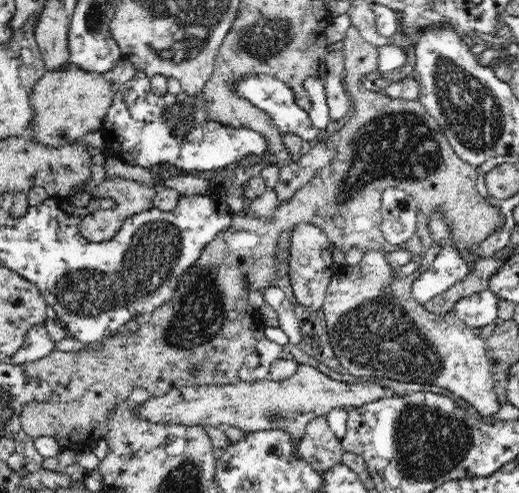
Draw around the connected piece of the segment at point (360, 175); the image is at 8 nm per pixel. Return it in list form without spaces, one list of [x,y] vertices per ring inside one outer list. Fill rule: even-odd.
[[[351,25],[351,27],[347,30],[345,39],[342,41],[343,45],[345,45],[345,56],[344,56],[344,72],[347,76],[343,80],[344,86],[347,91],[351,93],[351,97],[353,97],[353,116],[347,120],[343,127],[339,127],[337,131],[337,135],[335,138],[335,142],[337,144],[337,154],[333,160],[331,160],[330,165],[317,170],[317,173],[313,176],[313,179],[303,185],[300,186],[294,193],[291,198],[288,198],[286,201],[282,203],[276,204],[271,214],[261,215],[261,220],[259,220],[259,215],[256,214],[243,214],[243,215],[232,215],[229,219],[230,224],[225,229],[217,233],[217,236],[204,246],[204,249],[200,252],[199,258],[186,270],[186,273],[183,273],[180,276],[177,288],[174,290],[173,296],[161,306],[155,308],[155,311],[152,315],[148,316],[145,319],[143,324],[140,324],[140,328],[135,332],[127,333],[124,329],[119,330],[117,333],[113,333],[109,336],[104,336],[102,339],[99,339],[97,342],[86,343],[86,345],[77,352],[65,352],[54,350],[51,354],[40,358],[39,360],[35,360],[33,362],[28,362],[23,365],[24,367],[24,376],[26,378],[37,378],[43,381],[46,381],[52,389],[51,395],[49,396],[49,400],[42,401],[41,403],[25,403],[24,407],[21,411],[20,421],[23,427],[25,434],[32,436],[33,438],[37,438],[39,436],[50,436],[54,438],[63,448],[68,448],[73,451],[79,452],[83,449],[87,449],[91,446],[91,444],[97,442],[100,438],[105,436],[108,431],[108,427],[106,426],[106,418],[108,417],[108,412],[111,409],[114,409],[117,404],[122,403],[123,401],[129,401],[131,391],[135,386],[140,386],[144,388],[146,392],[149,392],[151,397],[160,397],[167,394],[171,389],[177,389],[184,386],[195,386],[195,385],[223,385],[223,384],[235,384],[240,381],[239,378],[239,370],[243,366],[245,362],[245,358],[247,354],[253,352],[255,350],[257,342],[261,340],[264,336],[263,331],[266,326],[262,323],[257,323],[256,316],[258,312],[253,310],[253,307],[249,304],[247,296],[249,295],[249,291],[247,291],[247,287],[243,287],[243,280],[246,280],[249,285],[248,288],[253,290],[261,290],[263,288],[267,288],[270,286],[275,286],[277,284],[277,267],[275,265],[275,254],[277,252],[277,232],[291,232],[292,228],[296,224],[307,223],[307,224],[315,224],[325,233],[327,233],[327,238],[329,239],[330,248],[332,251],[343,251],[346,252],[352,248],[353,246],[358,246],[362,249],[363,252],[368,251],[369,249],[383,249],[383,253],[387,254],[393,252],[395,249],[405,249],[411,252],[411,256],[413,258],[417,258],[417,256],[424,255],[427,250],[432,250],[432,246],[435,243],[435,240],[432,236],[428,228],[429,220],[431,220],[431,216],[435,216],[435,212],[442,212],[443,220],[446,220],[446,223],[449,224],[447,227],[447,232],[452,234],[452,242],[454,242],[454,246],[456,249],[462,254],[462,257],[466,262],[468,262],[468,266],[473,268],[477,258],[473,257],[473,255],[469,255],[467,250],[473,250],[473,248],[477,248],[477,244],[481,241],[485,240],[485,238],[496,232],[497,228],[503,224],[503,215],[497,207],[493,207],[487,200],[483,200],[483,197],[477,192],[475,185],[478,180],[478,173],[475,167],[469,165],[465,160],[459,158],[456,155],[456,152],[453,150],[453,147],[449,144],[449,141],[446,139],[446,136],[441,132],[439,123],[437,119],[433,117],[427,110],[426,107],[419,101],[407,101],[402,99],[393,99],[389,96],[389,94],[379,94],[377,92],[370,92],[363,87],[362,79],[373,75],[379,69],[379,56],[378,56],[378,48],[366,42],[362,37],[359,30],[355,27],[355,25]],[[386,188],[400,188],[405,192],[411,195],[416,203],[416,223],[415,223],[415,232],[413,232],[411,238],[406,240],[402,244],[398,246],[393,246],[391,243],[388,243],[387,240],[384,239],[382,227],[383,224],[383,214],[382,214],[382,192]]]

